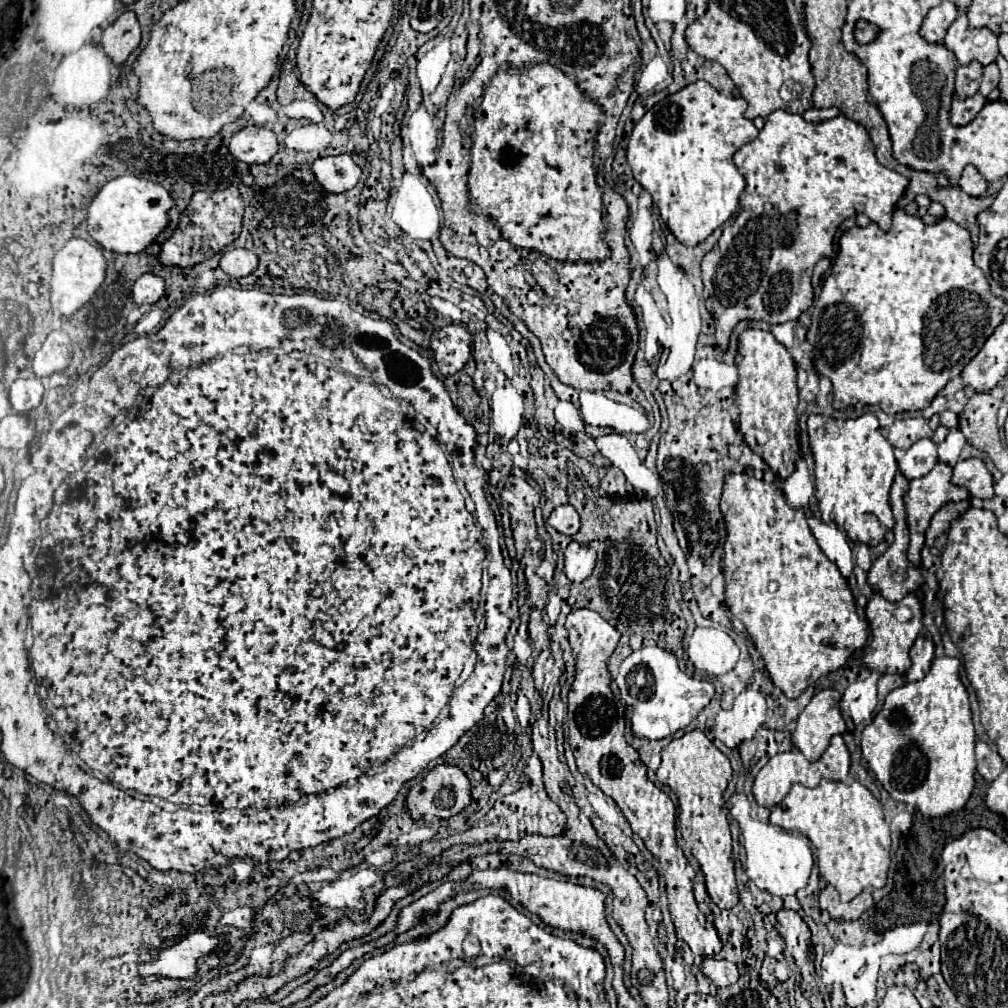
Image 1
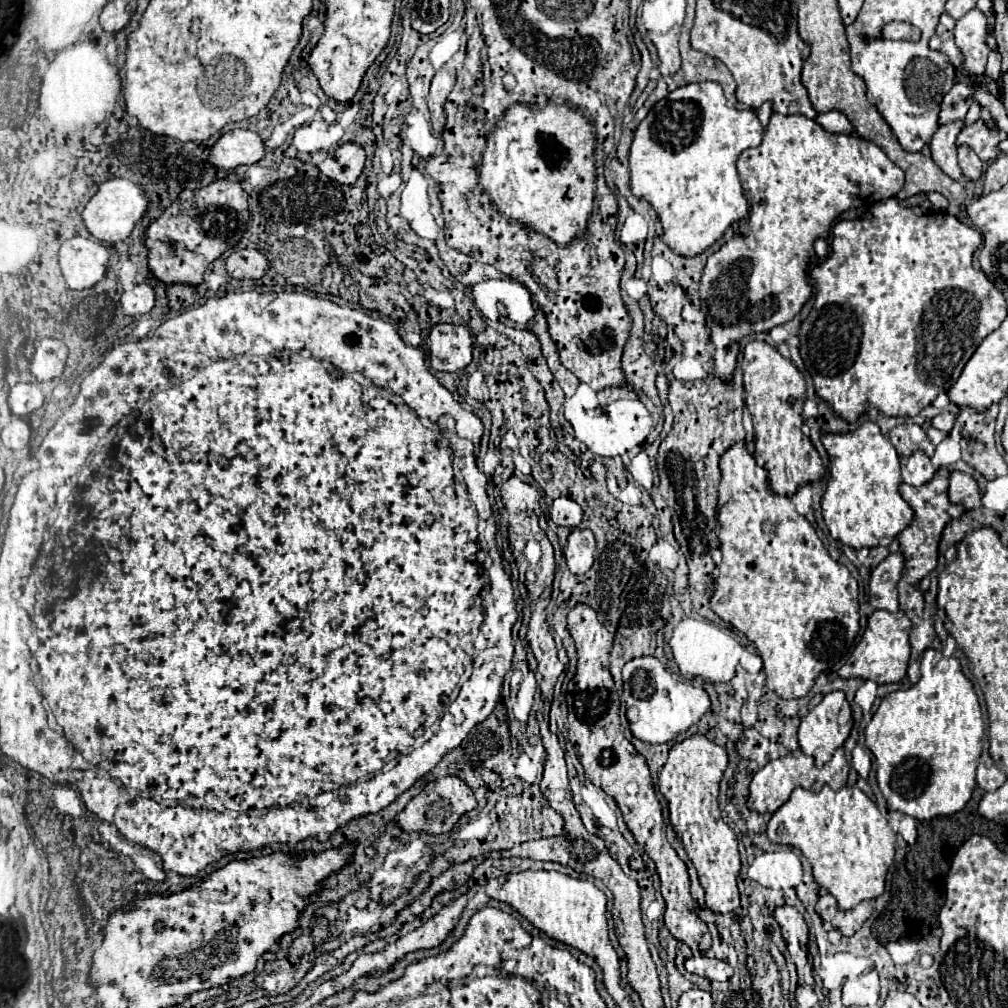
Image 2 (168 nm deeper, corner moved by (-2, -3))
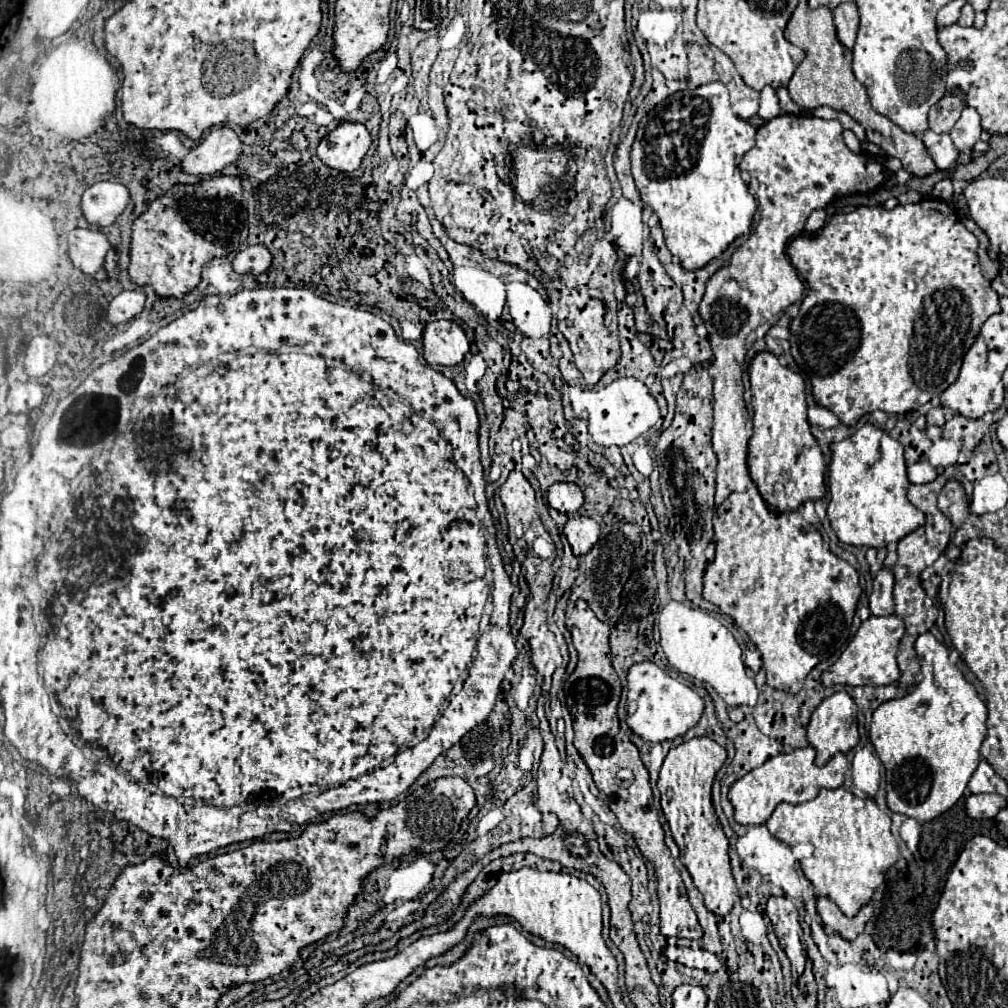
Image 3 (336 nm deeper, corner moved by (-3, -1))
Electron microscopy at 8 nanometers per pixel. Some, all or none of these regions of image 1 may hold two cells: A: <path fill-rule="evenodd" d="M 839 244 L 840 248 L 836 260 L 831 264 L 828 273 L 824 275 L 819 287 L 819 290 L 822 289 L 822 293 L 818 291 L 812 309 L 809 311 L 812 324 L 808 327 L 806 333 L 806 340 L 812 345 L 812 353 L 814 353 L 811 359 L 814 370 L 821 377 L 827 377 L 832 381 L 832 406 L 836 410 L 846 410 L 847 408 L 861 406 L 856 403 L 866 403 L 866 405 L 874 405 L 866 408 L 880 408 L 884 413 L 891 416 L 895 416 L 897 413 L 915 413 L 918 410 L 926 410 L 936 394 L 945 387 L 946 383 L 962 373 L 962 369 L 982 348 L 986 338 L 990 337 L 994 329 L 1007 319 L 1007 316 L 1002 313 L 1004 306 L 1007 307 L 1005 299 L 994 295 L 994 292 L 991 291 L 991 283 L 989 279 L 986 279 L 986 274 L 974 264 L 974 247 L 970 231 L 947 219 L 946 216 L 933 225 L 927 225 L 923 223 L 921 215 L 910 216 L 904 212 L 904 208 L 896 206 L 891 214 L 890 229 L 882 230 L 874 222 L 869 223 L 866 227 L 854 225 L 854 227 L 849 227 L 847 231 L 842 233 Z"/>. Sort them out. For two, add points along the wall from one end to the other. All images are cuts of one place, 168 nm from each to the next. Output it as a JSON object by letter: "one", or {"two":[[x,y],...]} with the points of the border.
{"A":"one"}

